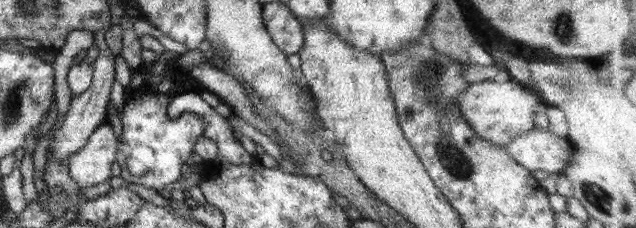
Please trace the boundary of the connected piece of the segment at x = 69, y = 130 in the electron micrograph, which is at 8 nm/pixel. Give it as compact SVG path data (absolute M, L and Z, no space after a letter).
M100 52L97 58L95 58L95 62L92 63L92 67L93 74L89 88L77 96L73 95L62 125L56 130L53 139L49 141L46 154L51 152L53 160L67 161L71 153L79 152L81 148L84 148L85 144L88 144L89 136L95 132L96 128L99 128L108 120L107 105L110 103L109 94L113 81L116 80L114 57Z

